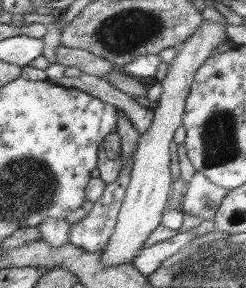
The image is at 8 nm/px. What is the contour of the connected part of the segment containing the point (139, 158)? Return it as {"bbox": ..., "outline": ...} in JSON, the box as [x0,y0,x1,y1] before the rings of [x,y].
{"bbox":[102,20,229,265],"outline":[[[207,20],[198,33],[186,39],[176,48],[179,51],[171,66],[168,66],[167,76],[160,83],[163,86],[161,97],[158,99],[157,110],[154,111],[151,127],[140,134],[138,146],[134,151],[134,161],[129,173],[129,186],[125,191],[125,200],[121,205],[117,224],[106,249],[102,252],[103,265],[119,265],[132,262],[143,248],[149,236],[159,227],[165,211],[165,204],[170,197],[171,189],[171,141],[175,131],[181,127],[181,117],[185,113],[186,97],[194,83],[198,69],[206,62],[212,51],[229,39],[225,26],[216,21]]]}

